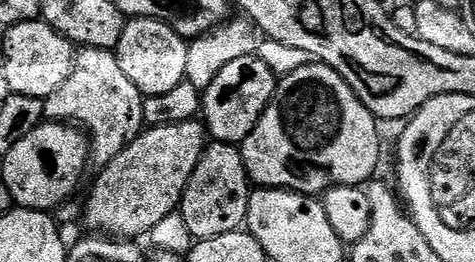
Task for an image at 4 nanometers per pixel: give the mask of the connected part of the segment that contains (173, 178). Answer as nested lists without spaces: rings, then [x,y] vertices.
[[[198,121],[143,130],[109,165],[97,172],[98,180],[94,183],[94,192],[91,193],[90,200],[85,200],[84,203],[84,224],[90,230],[87,232],[127,241],[137,240],[137,235],[149,236],[164,217],[181,208],[184,189],[207,146],[208,132]]]

